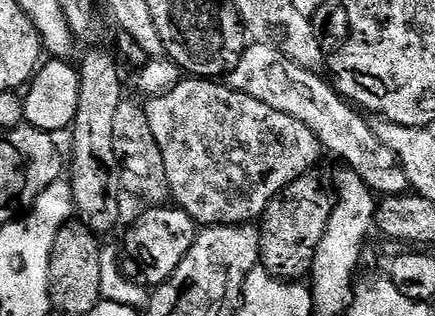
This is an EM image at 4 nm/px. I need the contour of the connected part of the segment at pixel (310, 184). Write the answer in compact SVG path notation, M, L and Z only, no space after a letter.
M306 175L295 179L259 218L261 235L260 264L273 277L301 279L313 268L315 251L327 231L333 195L319 178Z

